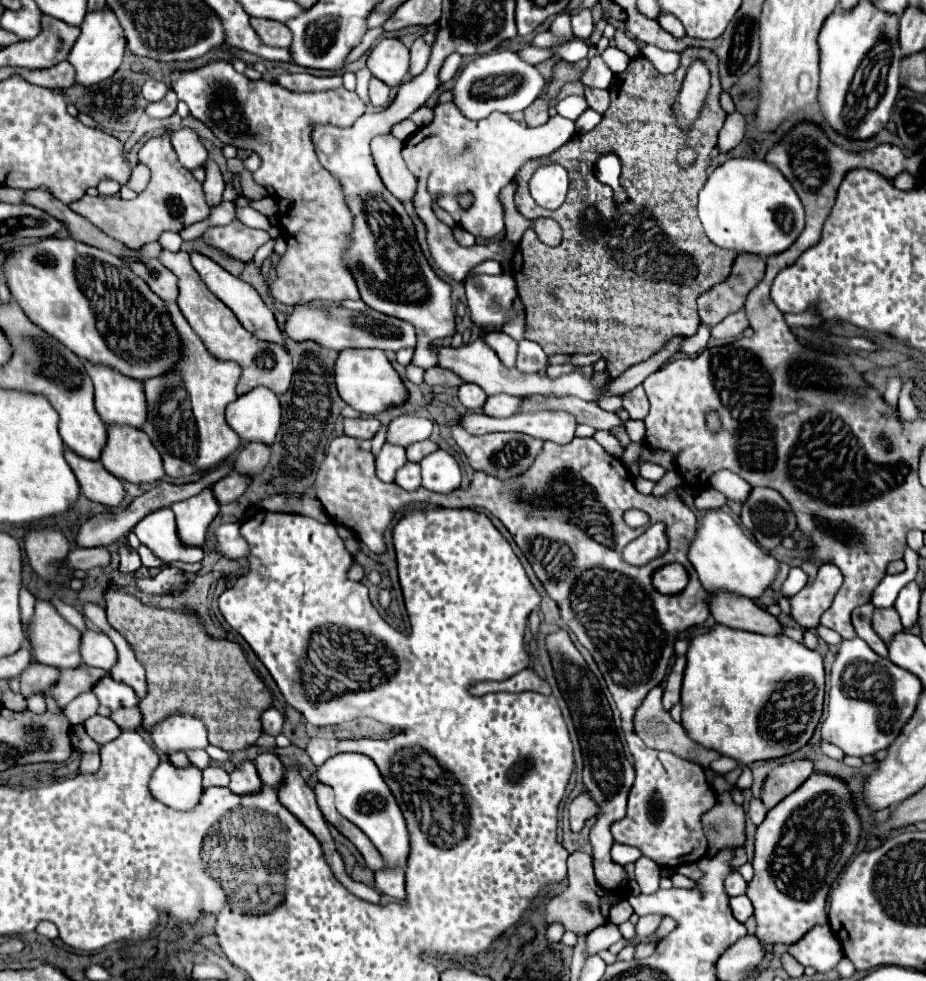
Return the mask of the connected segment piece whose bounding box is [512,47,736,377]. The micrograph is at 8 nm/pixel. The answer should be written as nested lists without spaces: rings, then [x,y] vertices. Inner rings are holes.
[[[688,47],[680,53],[680,69],[676,69],[676,73],[670,73],[670,75],[656,73],[654,65],[646,57],[634,57],[626,71],[614,75],[608,91],[610,91],[610,107],[594,129],[574,135],[560,149],[556,149],[556,153],[552,153],[544,160],[527,161],[516,173],[517,176],[514,177],[518,184],[514,195],[516,209],[526,219],[550,217],[558,221],[564,237],[558,247],[548,247],[542,241],[538,241],[532,229],[526,229],[520,245],[516,247],[516,253],[512,259],[512,271],[518,277],[520,299],[524,299],[526,303],[526,333],[524,335],[530,341],[536,341],[546,351],[546,355],[556,355],[556,353],[594,355],[598,353],[604,359],[612,355],[610,377],[618,377],[628,367],[656,353],[670,337],[694,335],[698,331],[700,317],[696,313],[696,299],[704,291],[708,291],[712,285],[728,277],[736,253],[732,253],[730,249],[726,251],[726,249],[720,249],[718,245],[712,245],[712,241],[708,241],[700,225],[700,219],[696,215],[698,191],[706,183],[706,167],[710,163],[708,153],[714,149],[716,135],[726,119],[726,113],[720,107],[722,89],[720,89],[716,53],[712,53],[710,49],[702,49],[702,47]],[[694,59],[714,63],[714,77],[712,77],[712,87],[710,87],[710,105],[704,107],[694,127],[684,131],[672,119],[670,105],[674,103],[680,91],[680,85],[682,85],[682,77],[686,75],[690,61]],[[682,149],[696,151],[696,161],[688,169],[678,167],[678,161],[676,161]],[[606,153],[614,153],[622,161],[622,187],[628,191],[628,203],[624,205],[616,205],[612,201],[612,189],[600,183],[594,175],[596,161]],[[544,161],[545,164],[555,161],[562,163],[570,175],[568,197],[556,211],[536,205],[534,199],[530,197],[528,182],[532,173]],[[554,285],[560,285],[562,291],[568,295],[568,301],[572,301],[572,305],[566,303],[566,315],[562,317],[556,317],[552,313],[552,307],[548,305],[544,297],[546,291]]]

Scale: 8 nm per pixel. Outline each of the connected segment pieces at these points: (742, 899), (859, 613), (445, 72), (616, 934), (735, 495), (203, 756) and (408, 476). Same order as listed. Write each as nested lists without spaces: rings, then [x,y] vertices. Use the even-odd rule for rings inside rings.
[[[746,895],[732,897],[732,899],[730,899],[730,907],[732,907],[734,917],[736,917],[740,923],[744,923],[744,921],[752,915],[752,911],[754,911],[754,907],[752,907],[752,903],[750,903],[750,899],[748,899]]]
[[[872,603],[860,605],[856,611],[852,611],[852,625],[856,629],[856,635],[864,639],[872,651],[876,651],[880,657],[888,657],[888,647],[872,629],[872,613],[874,613]]]
[[[452,53],[452,55],[446,57],[446,61],[444,61],[444,65],[442,65],[440,73],[438,73],[438,77],[440,77],[442,83],[454,79],[454,75],[456,75],[458,69],[460,69],[460,61],[462,61],[462,57],[460,57],[458,53]]]
[[[616,925],[598,927],[598,929],[594,929],[594,931],[588,933],[586,953],[588,953],[588,955],[596,955],[598,951],[608,949],[612,943],[616,943],[616,941],[620,941],[620,939],[622,939],[622,933],[618,931]]]
[[[718,471],[712,475],[710,485],[720,491],[728,501],[732,503],[744,503],[748,499],[748,493],[752,491],[752,485],[748,485],[742,477],[738,477],[732,471]]]
[[[190,751],[190,753],[186,753],[188,757],[190,757],[190,761],[196,765],[196,767],[200,767],[200,769],[206,769],[208,765],[212,765],[212,759],[208,757],[208,753],[206,751]]]
[[[406,463],[402,469],[398,469],[396,483],[406,491],[416,491],[422,485],[420,465],[418,463]]]

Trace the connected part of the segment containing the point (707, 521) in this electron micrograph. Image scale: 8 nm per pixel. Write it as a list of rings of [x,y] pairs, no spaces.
[[[722,509],[710,511],[702,517],[696,539],[690,545],[688,559],[708,593],[718,593],[724,589],[748,599],[758,599],[772,585],[780,569],[780,563],[758,543],[748,539],[738,523]]]

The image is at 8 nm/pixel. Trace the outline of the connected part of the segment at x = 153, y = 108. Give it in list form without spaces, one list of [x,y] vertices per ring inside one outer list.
[[[170,89],[162,101],[148,103],[146,115],[152,117],[152,119],[166,119],[166,117],[170,117],[170,115],[176,111],[176,105],[178,105],[178,97],[176,97],[176,93]]]

